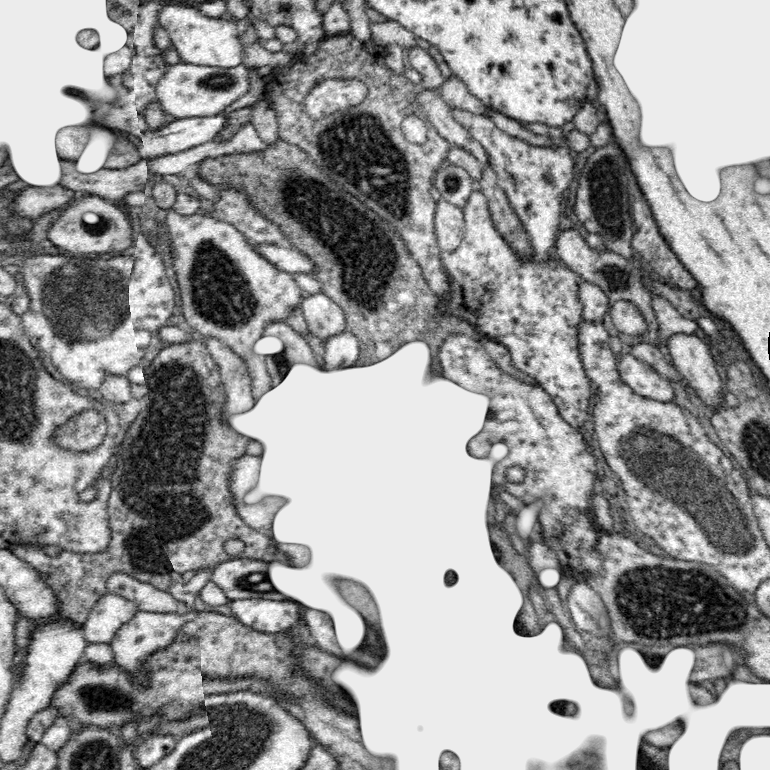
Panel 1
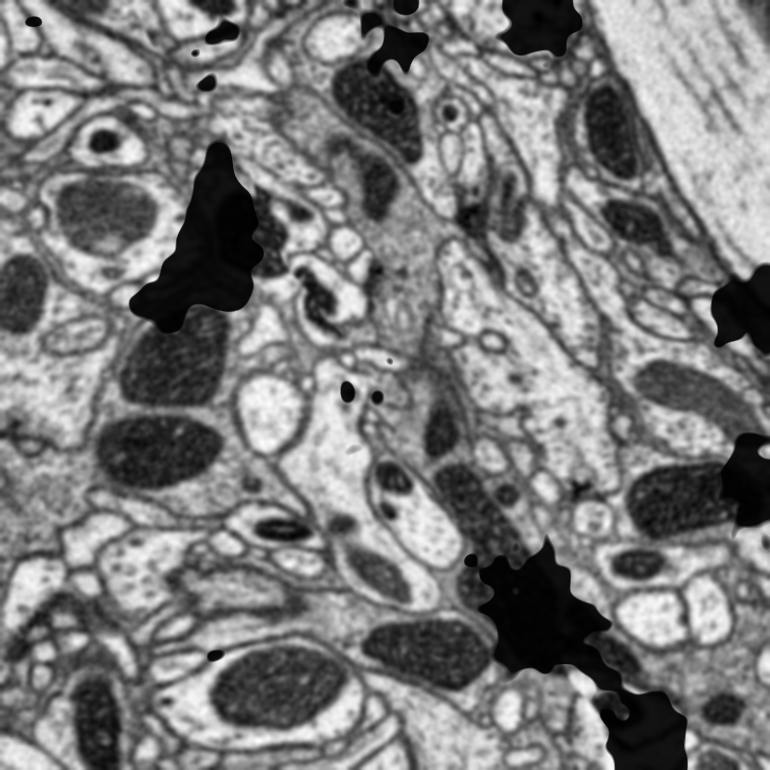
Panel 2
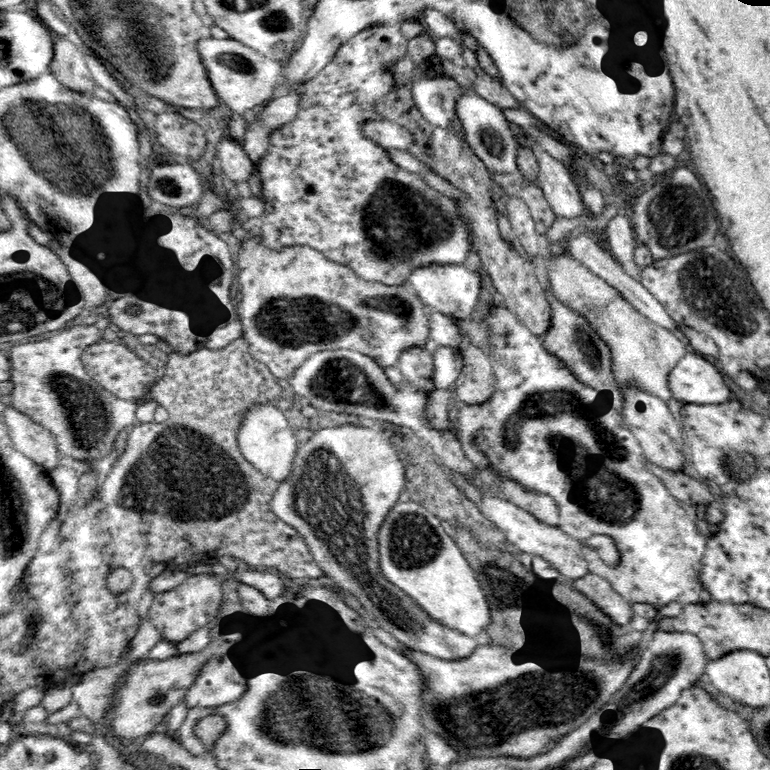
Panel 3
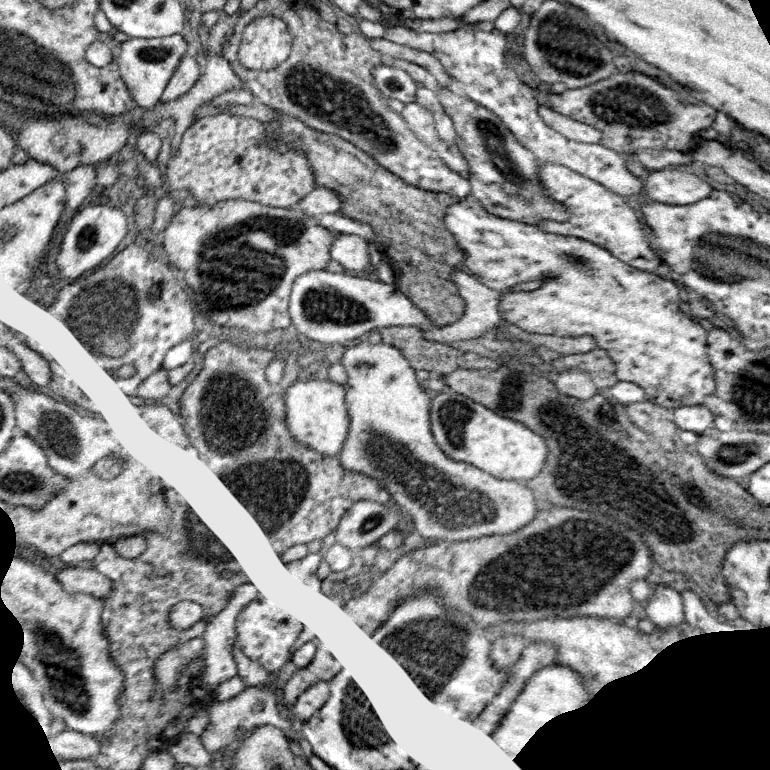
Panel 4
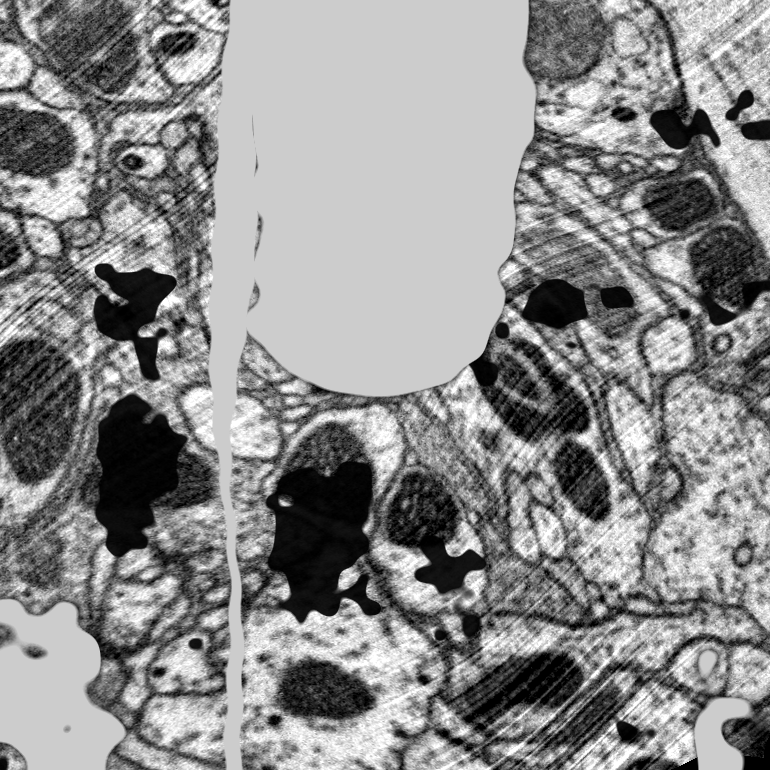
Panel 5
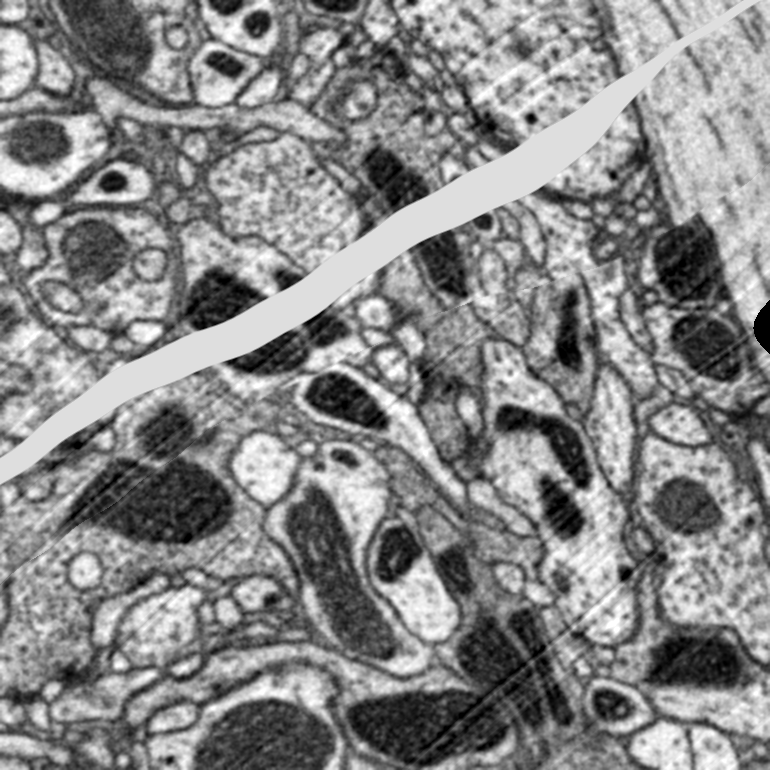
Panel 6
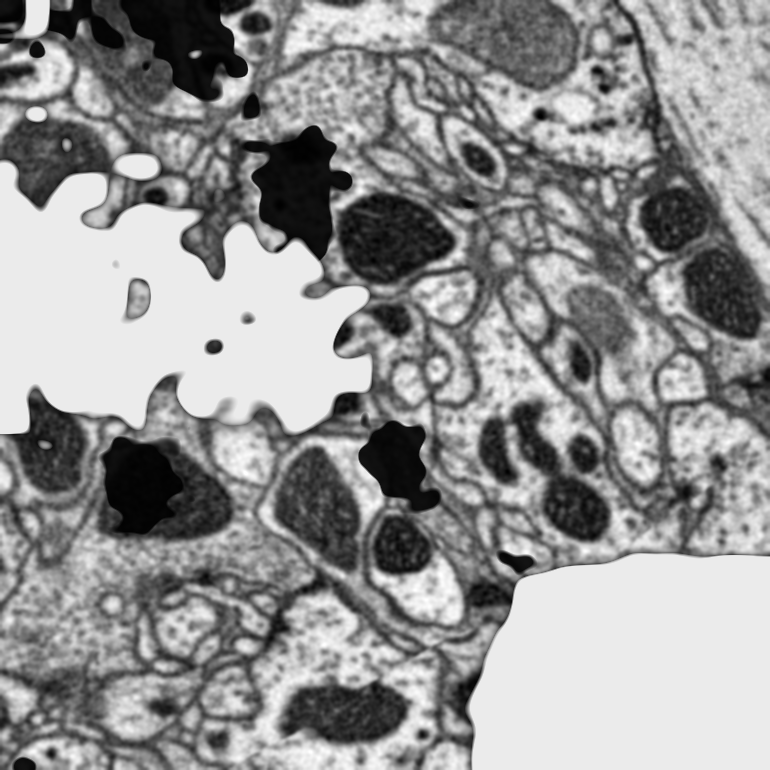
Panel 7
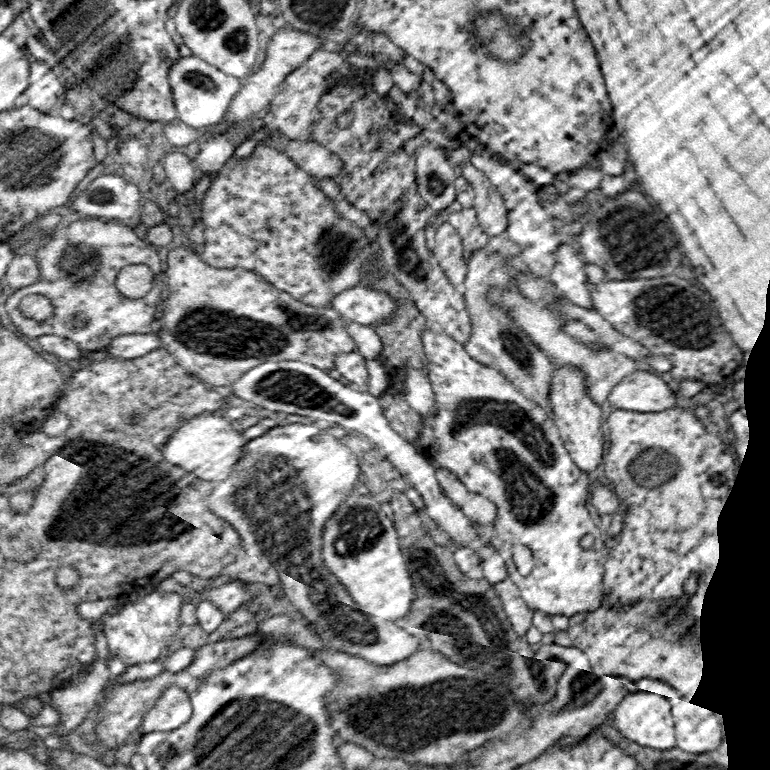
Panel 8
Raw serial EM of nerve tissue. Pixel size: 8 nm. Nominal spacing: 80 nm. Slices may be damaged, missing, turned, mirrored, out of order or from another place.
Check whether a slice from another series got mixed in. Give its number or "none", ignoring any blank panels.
none

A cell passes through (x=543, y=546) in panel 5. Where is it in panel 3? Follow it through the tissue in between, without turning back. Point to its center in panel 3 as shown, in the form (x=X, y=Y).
(x=528, y=535)

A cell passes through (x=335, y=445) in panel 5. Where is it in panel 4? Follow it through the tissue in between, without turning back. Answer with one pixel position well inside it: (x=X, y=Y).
(x=389, y=436)

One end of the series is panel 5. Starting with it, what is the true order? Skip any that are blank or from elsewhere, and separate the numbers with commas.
5, 7, 3, 8, 6, 4, 2, 1

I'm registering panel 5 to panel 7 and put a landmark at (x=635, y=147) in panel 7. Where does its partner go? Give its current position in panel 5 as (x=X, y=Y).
(x=653, y=137)

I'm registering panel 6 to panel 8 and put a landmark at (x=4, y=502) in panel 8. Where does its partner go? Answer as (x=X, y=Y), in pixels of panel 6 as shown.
(x=7, y=501)

